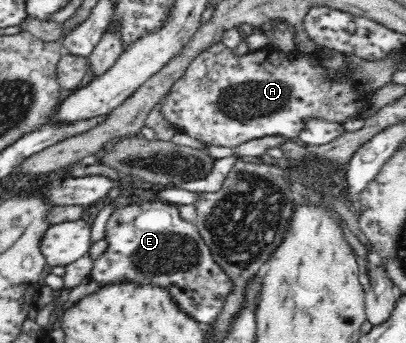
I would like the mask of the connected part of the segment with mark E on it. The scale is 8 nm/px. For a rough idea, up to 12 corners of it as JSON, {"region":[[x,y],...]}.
{"region":[[159,200],[117,207],[98,285],[169,290],[202,326],[233,289],[193,222]]}

